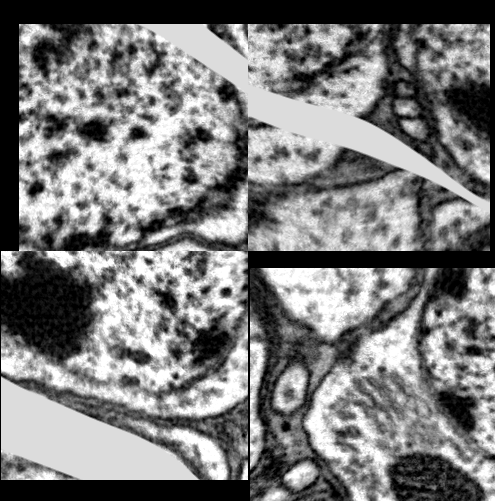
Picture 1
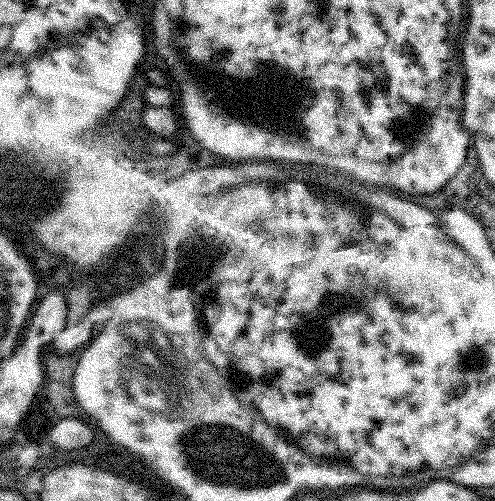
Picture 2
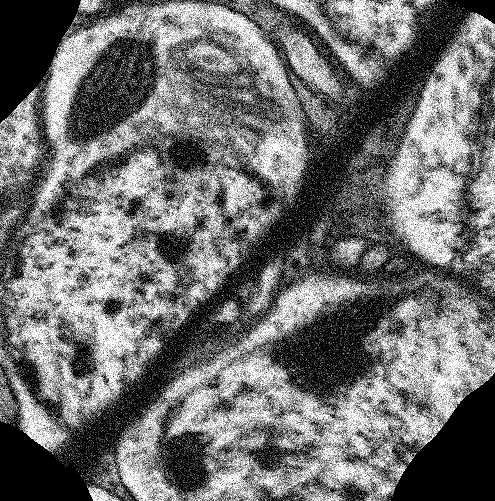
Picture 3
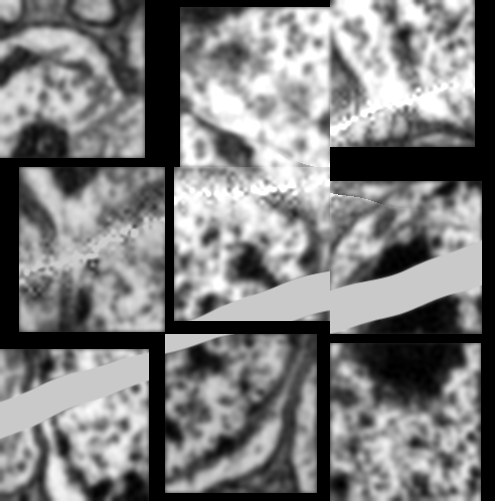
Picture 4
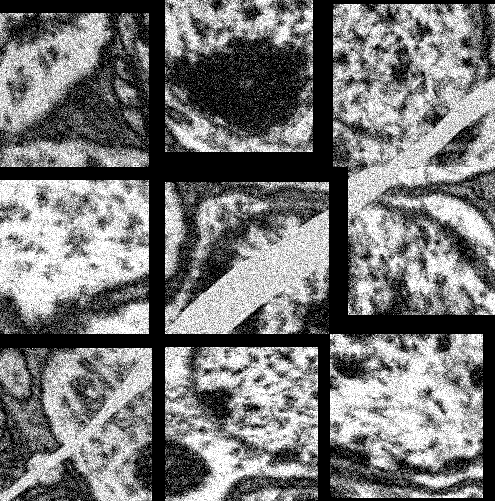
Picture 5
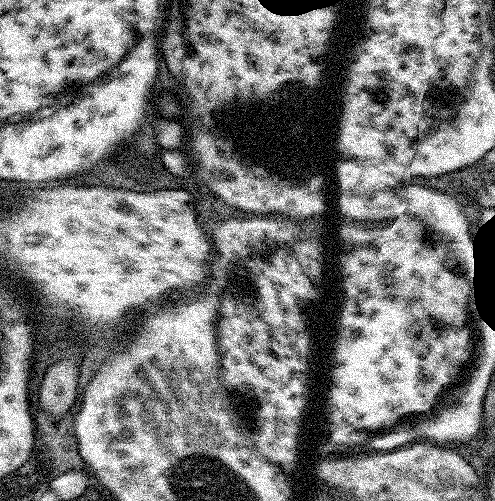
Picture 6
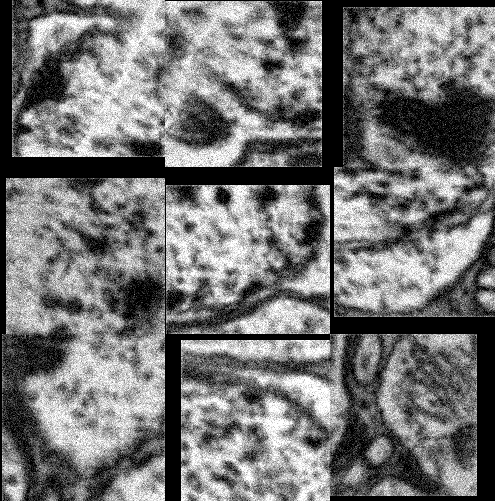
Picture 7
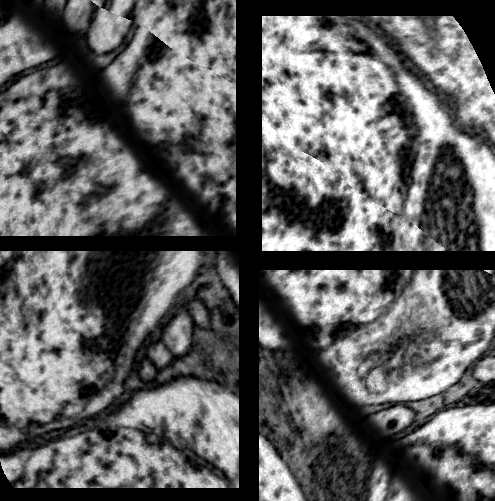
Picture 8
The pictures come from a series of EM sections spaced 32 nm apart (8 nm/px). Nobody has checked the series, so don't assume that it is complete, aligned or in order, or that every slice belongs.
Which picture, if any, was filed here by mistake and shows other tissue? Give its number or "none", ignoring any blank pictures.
none

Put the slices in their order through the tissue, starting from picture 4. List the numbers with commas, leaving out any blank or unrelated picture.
4, 5, 6, 1, 7, 3, 2, 8

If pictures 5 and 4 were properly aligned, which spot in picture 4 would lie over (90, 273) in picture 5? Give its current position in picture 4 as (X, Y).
(224, 117)

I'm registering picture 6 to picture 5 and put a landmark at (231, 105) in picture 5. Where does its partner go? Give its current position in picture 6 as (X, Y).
(273, 152)

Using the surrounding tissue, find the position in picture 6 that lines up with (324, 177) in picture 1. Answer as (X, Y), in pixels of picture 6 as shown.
(95, 177)

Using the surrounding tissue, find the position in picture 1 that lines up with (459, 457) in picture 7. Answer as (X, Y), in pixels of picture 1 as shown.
(393, 492)

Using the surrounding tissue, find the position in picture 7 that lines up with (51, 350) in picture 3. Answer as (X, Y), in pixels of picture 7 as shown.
(284, 220)

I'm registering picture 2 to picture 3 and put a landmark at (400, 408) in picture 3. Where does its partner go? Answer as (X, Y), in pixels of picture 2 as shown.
(290, 24)

